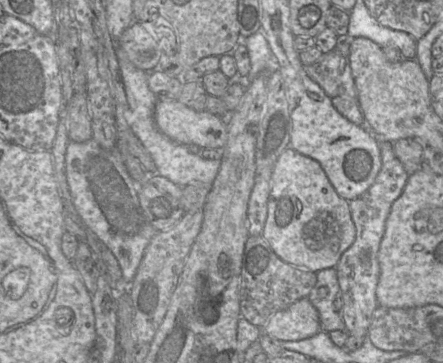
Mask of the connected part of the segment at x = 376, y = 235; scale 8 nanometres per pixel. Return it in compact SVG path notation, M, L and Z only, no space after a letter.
M374 136L380 148L382 166L369 189L358 198L349 201L350 213L356 229L355 240L341 255L335 267L342 299L339 314L346 326L346 332L354 336L366 336L373 313L378 306L376 299L376 287L380 275L378 251L391 206L401 195L409 177L394 154L394 142Z

